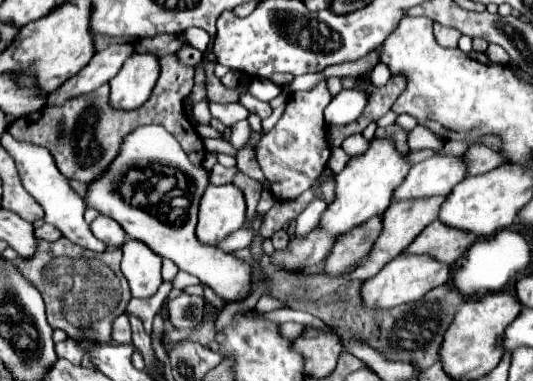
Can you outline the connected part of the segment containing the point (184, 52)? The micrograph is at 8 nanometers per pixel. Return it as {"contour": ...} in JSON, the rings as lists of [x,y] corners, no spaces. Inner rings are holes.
{"contour":[[[184,45],[177,51],[176,56],[182,64],[187,66],[202,64],[202,53],[190,45]]]}

